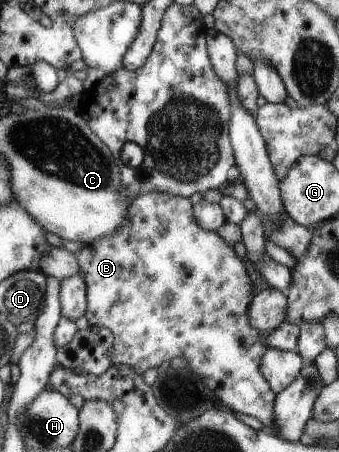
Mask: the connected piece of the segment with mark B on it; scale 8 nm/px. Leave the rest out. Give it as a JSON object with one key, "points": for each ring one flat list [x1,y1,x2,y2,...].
{"points":[[147,192,136,195,127,207,127,218,123,225,113,233,106,235,101,239,95,239,91,243,81,245,74,253,79,269,81,269,81,277,85,281,86,286,86,311,84,317,90,326,103,327,109,329,113,333,115,343,113,343,113,351,111,351,111,359,113,364,129,365,135,371,143,374,147,369,154,367,163,369,163,361,170,361,174,357,183,357,187,359,188,369,195,371,205,381,205,386,215,394,215,397,231,409,232,413,238,412,243,415,251,416,257,419,263,425,263,429,275,435,273,425,275,425,274,400,277,395,274,393,266,379,263,379,259,361,261,361,266,347,259,343,259,332,247,323,247,307,251,302,251,287,249,287,249,279,243,267,243,261,233,253,233,249,229,249,219,235,213,231,202,229,194,219,193,207,188,198,180,195,167,194,164,192]]}

